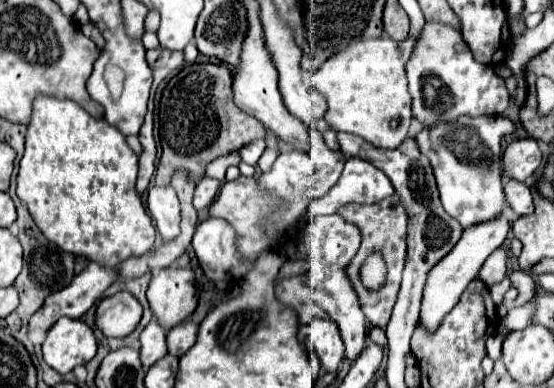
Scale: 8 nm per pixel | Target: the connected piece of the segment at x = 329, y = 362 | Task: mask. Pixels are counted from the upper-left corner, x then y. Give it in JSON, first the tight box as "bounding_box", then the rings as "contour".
{"bounding_box":[301,318,343,372],"contour":[[[313,318],[309,324],[301,326],[301,334],[309,340],[315,354],[321,360],[321,366],[327,372],[337,370],[343,360],[343,340],[339,336],[339,328],[333,320]]]}

